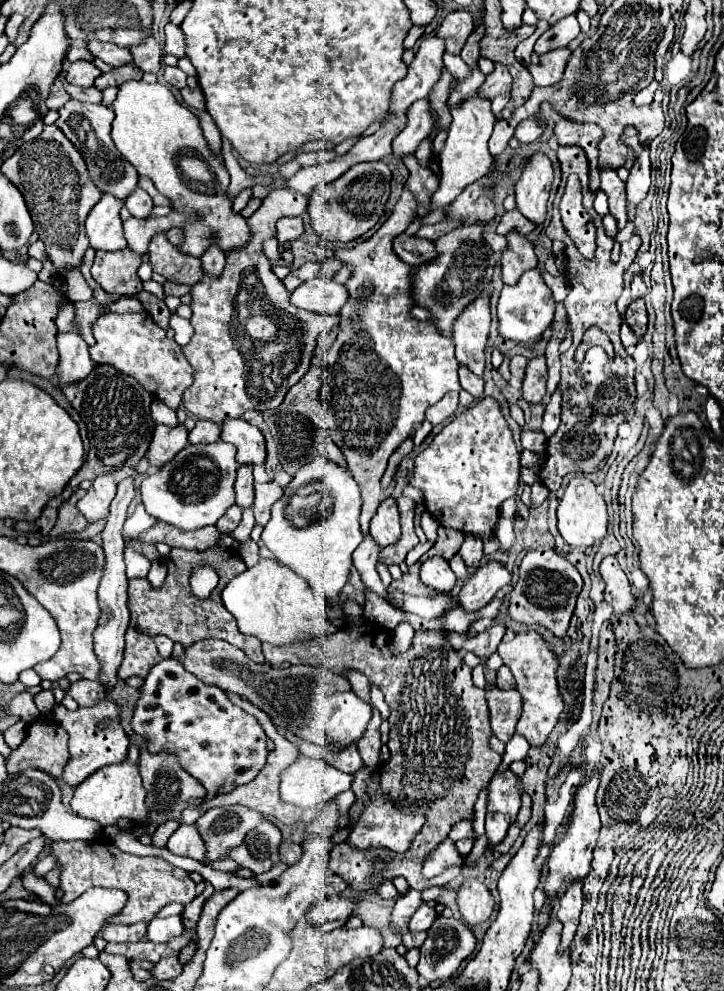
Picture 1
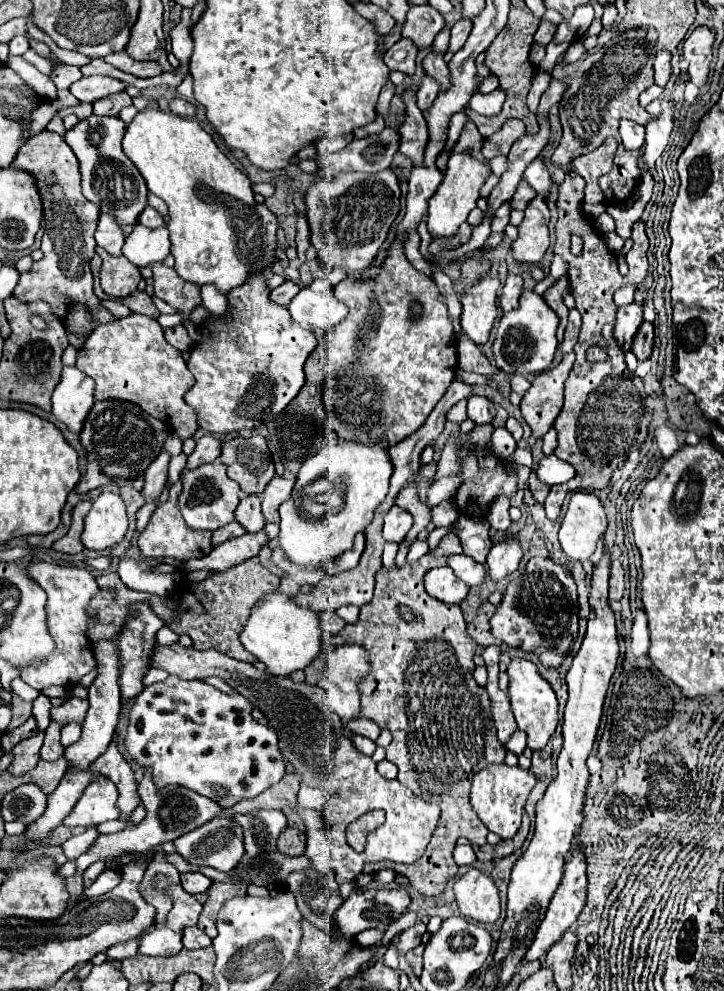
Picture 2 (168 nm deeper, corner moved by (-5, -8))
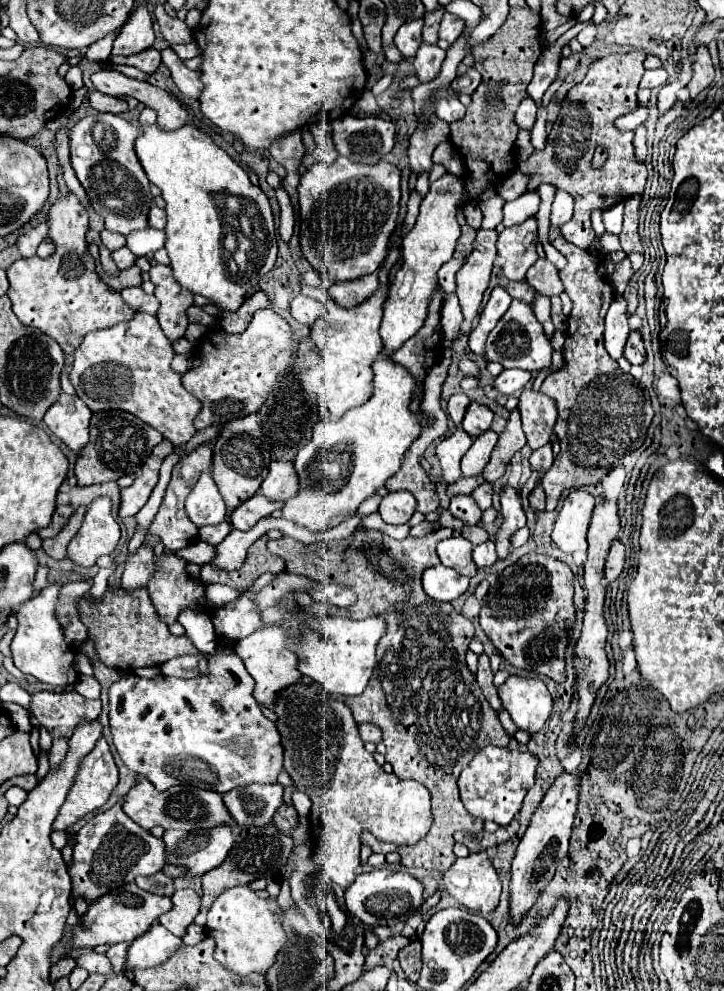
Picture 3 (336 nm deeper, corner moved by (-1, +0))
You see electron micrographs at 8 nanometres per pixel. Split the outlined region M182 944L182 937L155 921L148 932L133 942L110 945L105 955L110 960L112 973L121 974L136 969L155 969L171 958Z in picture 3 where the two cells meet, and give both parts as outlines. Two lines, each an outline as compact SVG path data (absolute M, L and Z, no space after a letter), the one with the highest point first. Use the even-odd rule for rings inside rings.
M155 921L148 932L129 943L123 973L155 969L171 958L182 944L182 937L172 934L160 921Z
M121 942L118 944L110 945L108 951L105 953L106 957L110 960L111 971L114 974L123 973L124 963L127 960L127 948L129 943Z

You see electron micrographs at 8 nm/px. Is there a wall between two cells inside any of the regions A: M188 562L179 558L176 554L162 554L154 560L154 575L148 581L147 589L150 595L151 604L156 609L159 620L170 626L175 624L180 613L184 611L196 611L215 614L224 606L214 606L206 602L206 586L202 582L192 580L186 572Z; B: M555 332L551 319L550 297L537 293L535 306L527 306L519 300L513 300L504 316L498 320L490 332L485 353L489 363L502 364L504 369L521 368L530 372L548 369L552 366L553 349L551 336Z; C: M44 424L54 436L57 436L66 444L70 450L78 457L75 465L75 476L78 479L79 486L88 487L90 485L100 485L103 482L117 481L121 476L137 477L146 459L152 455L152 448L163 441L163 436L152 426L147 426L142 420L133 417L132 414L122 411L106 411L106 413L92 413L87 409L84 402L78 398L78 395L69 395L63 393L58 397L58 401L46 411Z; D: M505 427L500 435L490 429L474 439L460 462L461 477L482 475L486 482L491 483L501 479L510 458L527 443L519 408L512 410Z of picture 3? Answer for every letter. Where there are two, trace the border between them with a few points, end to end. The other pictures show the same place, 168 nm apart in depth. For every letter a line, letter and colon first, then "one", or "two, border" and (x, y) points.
A: one
B: two, border (533, 307), (533, 314), (540, 324), (543, 333), (549, 339)
C: two, border (93, 413), (89, 421), (88, 440), (78, 456)
D: two, border (499, 435), (490, 455), (481, 474)

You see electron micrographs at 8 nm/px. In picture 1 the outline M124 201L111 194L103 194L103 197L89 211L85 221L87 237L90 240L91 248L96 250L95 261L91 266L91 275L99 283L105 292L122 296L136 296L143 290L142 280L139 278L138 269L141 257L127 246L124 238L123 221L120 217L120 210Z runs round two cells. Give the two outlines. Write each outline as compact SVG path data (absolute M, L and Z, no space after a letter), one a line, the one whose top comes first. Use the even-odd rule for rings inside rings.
M103 194L99 202L89 211L85 229L91 248L110 252L128 248L120 217L123 206L124 201L119 201L111 194Z
M129 247L118 251L97 250L91 275L105 292L122 296L136 296L143 290L138 269L141 257Z

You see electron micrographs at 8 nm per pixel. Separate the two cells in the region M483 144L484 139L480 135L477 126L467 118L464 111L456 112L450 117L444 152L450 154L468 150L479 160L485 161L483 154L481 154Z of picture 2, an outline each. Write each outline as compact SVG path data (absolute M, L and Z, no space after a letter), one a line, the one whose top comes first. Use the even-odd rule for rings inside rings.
M464 111L456 112L450 117L449 125L447 125L447 140L444 146L444 152L452 153L453 147L458 142L458 137L461 134L463 123L467 122L467 115Z
M467 119L467 122L463 123L461 134L458 137L456 146L452 149L452 153L468 150L479 160L485 161L483 154L481 154L483 144L484 139L480 135L477 126L472 120Z

